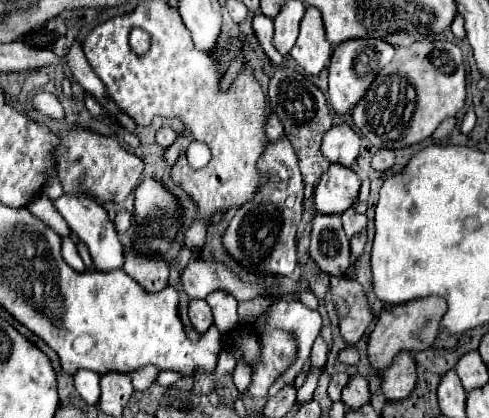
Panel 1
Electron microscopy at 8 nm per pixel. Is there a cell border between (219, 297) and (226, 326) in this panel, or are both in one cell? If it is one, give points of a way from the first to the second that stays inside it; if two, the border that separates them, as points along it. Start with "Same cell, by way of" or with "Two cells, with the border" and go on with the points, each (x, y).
Same cell, by way of (220, 312)

